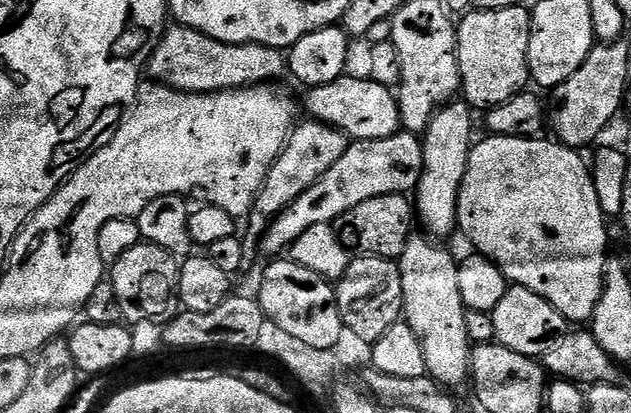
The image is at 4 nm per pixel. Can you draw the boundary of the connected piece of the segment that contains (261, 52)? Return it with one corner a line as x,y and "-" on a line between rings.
169,27
165,31
146,65
147,71
152,71
151,79
167,84
169,88
176,88
179,92
225,92
231,88
250,88
258,84
276,82
280,75
285,75
286,52
283,48
261,44
227,44
193,28
175,27

